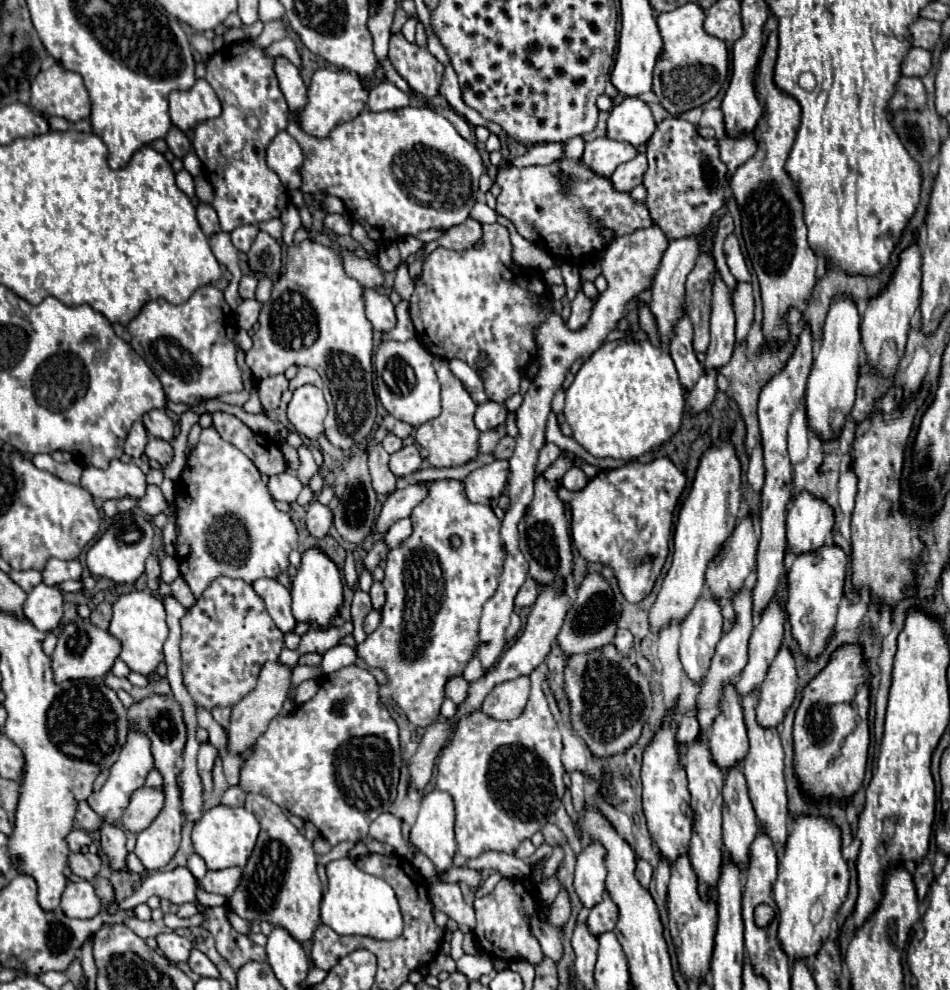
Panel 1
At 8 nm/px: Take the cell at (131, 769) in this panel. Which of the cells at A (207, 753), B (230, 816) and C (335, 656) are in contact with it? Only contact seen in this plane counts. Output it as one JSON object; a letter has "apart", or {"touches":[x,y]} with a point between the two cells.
{"A":"apart","B":"apart","C":"apart"}

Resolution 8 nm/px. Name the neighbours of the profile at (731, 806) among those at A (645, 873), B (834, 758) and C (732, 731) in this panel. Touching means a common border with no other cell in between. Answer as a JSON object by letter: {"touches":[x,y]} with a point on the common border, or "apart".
{"A":"apart","B":"apart","C":{"touches":[732,765]}}

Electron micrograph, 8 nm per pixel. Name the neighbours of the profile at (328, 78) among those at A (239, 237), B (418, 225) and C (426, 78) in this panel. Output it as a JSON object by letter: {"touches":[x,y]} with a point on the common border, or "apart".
{"A":"apart","B":{"touches":[332,127]},"C":"apart"}

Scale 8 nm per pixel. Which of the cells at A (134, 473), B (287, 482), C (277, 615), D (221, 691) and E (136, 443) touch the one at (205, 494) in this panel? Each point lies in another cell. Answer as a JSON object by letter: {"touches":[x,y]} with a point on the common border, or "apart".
{"A":"apart","B":{"touches":[269,490]},"C":{"touches":[265,577]},"D":{"touches":[229,577]},"E":"apart"}

